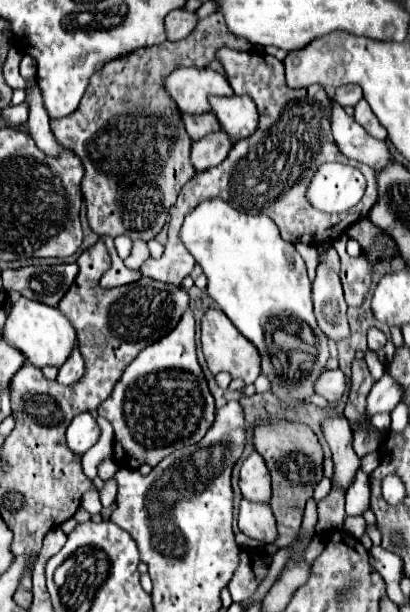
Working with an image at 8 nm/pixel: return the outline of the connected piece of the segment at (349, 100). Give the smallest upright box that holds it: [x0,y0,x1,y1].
[335,84,363,106]

